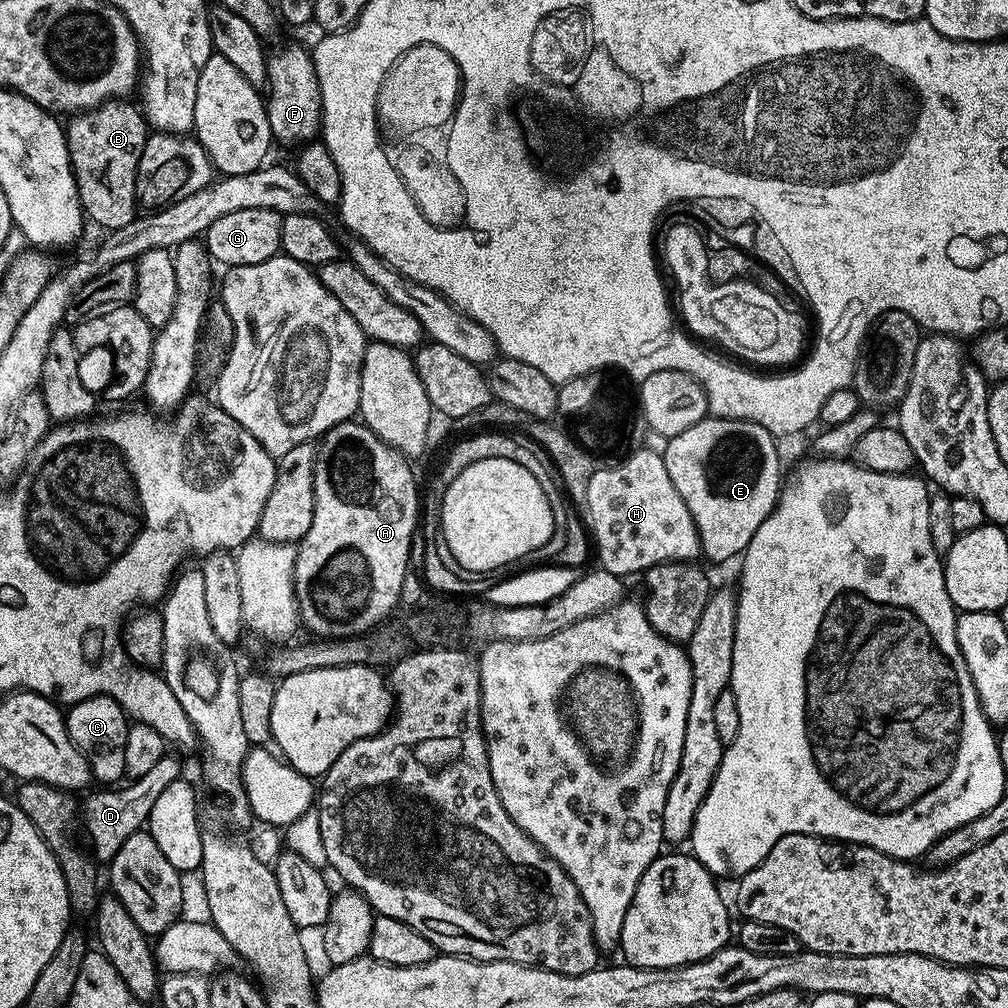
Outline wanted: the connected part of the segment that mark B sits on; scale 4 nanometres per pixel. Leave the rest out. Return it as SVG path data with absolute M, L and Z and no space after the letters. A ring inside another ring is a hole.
M127 99L107 100L87 112L73 115L66 124L68 153L76 189L80 195L80 207L89 221L101 224L104 230L126 226L138 215L136 199L136 175L138 158L142 158L142 146L150 135L143 111Z

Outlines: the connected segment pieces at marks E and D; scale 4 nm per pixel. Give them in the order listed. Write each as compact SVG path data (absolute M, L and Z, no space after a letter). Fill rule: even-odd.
M705 418L665 444L668 445L662 448L662 455L666 470L694 518L703 559L716 564L724 564L735 556L737 559L780 498L777 437L749 420Z
M166 754L162 758L158 758L158 762L154 766L150 766L150 770L146 770L146 774L142 774L142 778L132 780L129 783L129 788L116 786L111 790L100 790L104 792L89 791L87 793L89 796L82 800L82 828L83 831L84 828L88 831L90 839L96 840L95 859L100 862L103 860L104 862L111 862L114 854L118 854L118 850L122 850L122 842L126 842L126 838L130 838L130 834L141 831L147 825L150 810L154 810L154 802L157 800L158 794L162 794L162 790L166 790L166 786L170 786L170 782L181 779L181 776L179 762L172 757L172 754Z

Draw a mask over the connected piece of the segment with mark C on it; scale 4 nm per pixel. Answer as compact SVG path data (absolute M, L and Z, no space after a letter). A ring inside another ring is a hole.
M91 696L71 705L67 709L66 719L70 738L86 758L93 781L101 780L104 783L101 785L104 786L112 786L123 781L126 766L126 734L130 723L130 717L123 706L109 696Z

